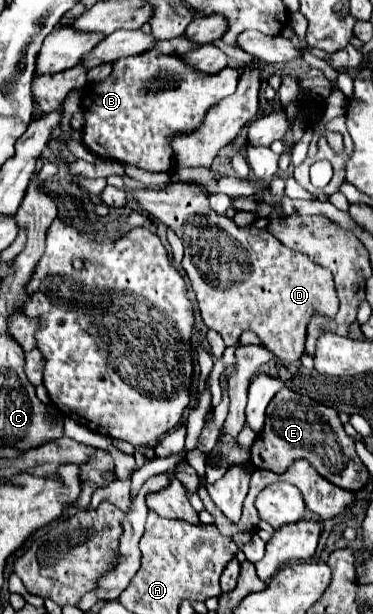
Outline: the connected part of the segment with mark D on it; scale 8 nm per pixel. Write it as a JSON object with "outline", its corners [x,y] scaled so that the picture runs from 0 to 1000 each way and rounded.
{"outline":[[[461,298],[450,308],[370,308],[359,324],[391,340],[408,353],[429,357],[440,366],[461,370],[493,396],[488,435],[509,454],[509,464],[525,477],[542,523],[558,536],[574,536],[595,546],[606,562],[633,562],[654,539],[681,539],[697,555],[756,588],[794,588],[815,572],[820,533],[842,507],[895,516],[906,510],[906,484],[895,474],[890,445],[869,435],[842,432],[815,412],[794,412],[761,402],[735,383],[692,370],[638,370],[622,357],[606,357],[568,344],[558,334],[558,311],[520,298]]]}

